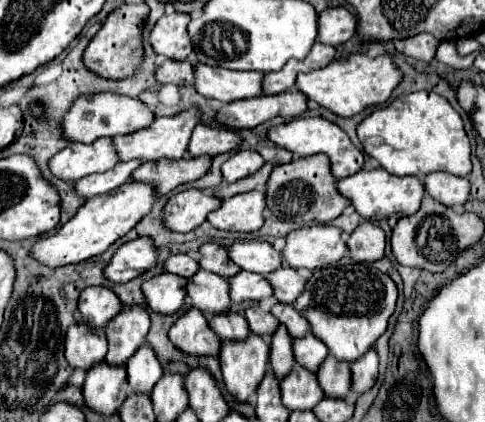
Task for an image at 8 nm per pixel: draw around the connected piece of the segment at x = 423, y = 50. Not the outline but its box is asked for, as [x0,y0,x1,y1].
[394,32,440,62]

